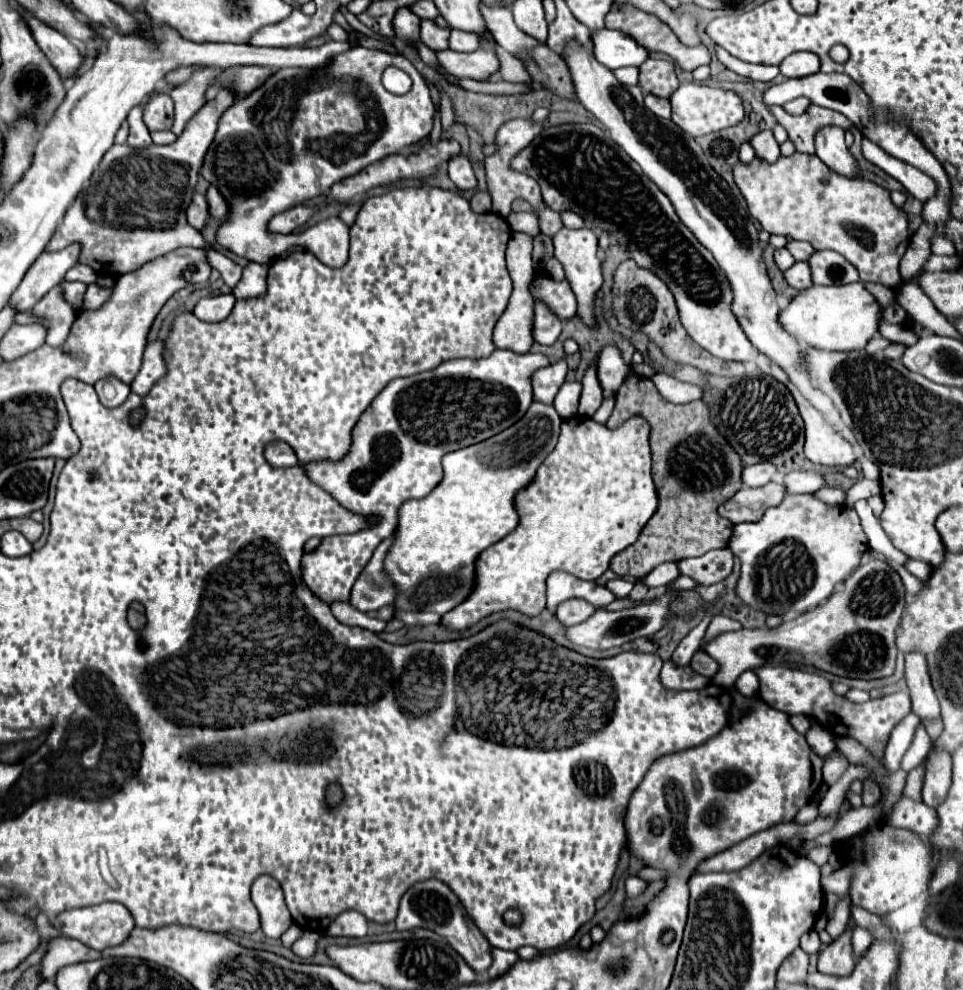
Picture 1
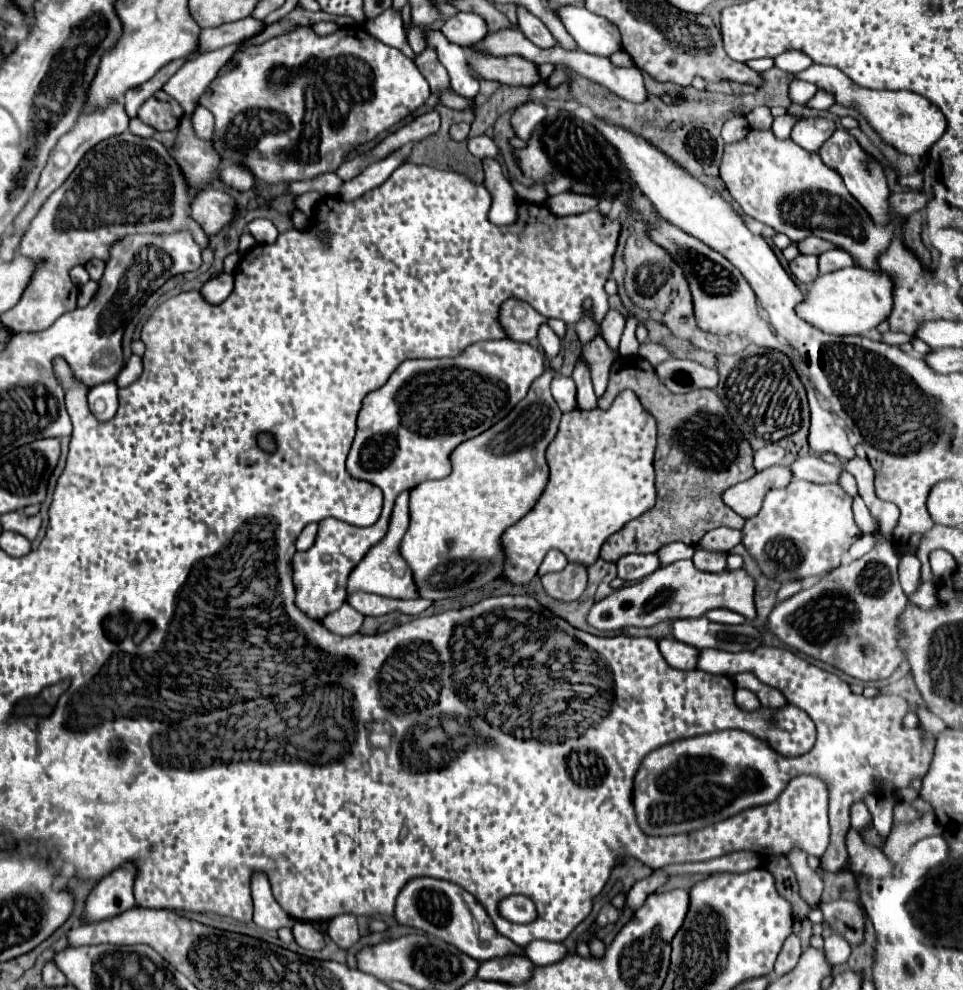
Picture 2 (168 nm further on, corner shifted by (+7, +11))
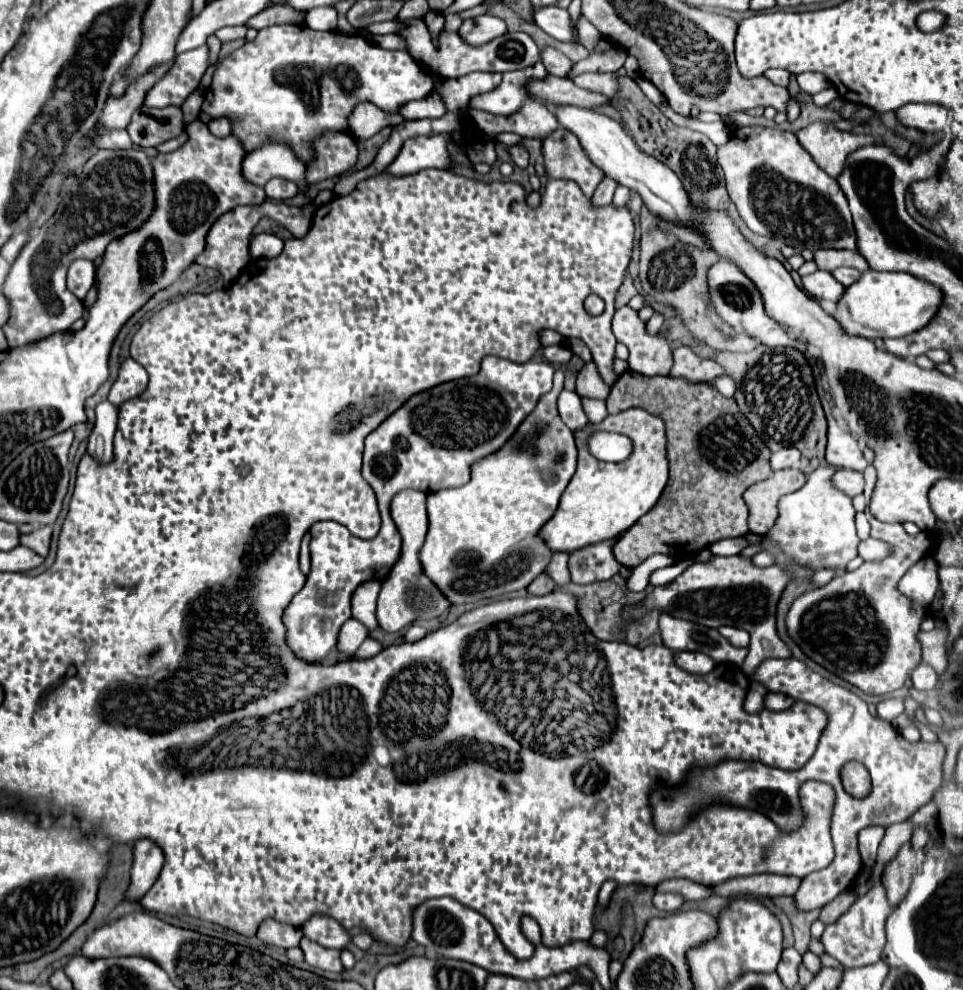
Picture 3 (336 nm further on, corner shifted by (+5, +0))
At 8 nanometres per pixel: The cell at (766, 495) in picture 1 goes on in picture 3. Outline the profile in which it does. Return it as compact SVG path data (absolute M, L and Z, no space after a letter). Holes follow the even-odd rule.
M782 469L772 473L766 481L752 485L744 493L748 505L748 525L752 533L766 535L778 517L778 499L786 493L794 493L804 485L806 477L798 469Z

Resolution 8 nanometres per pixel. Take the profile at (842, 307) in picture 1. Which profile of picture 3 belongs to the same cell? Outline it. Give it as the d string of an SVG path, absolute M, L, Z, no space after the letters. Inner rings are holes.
M864 271L860 279L846 287L846 293L836 303L836 313L832 315L846 335L858 335L866 339L886 339L886 337L904 337L922 329L940 307L940 291L920 281L908 273L882 273L882 271Z

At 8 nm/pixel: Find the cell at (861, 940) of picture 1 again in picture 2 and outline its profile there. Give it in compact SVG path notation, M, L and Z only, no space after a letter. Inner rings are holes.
M832 934L830 938L824 940L824 952L826 952L828 962L830 962L832 968L834 968L834 966L844 964L844 962L848 960L848 956L850 956L850 944L848 944L842 936Z

